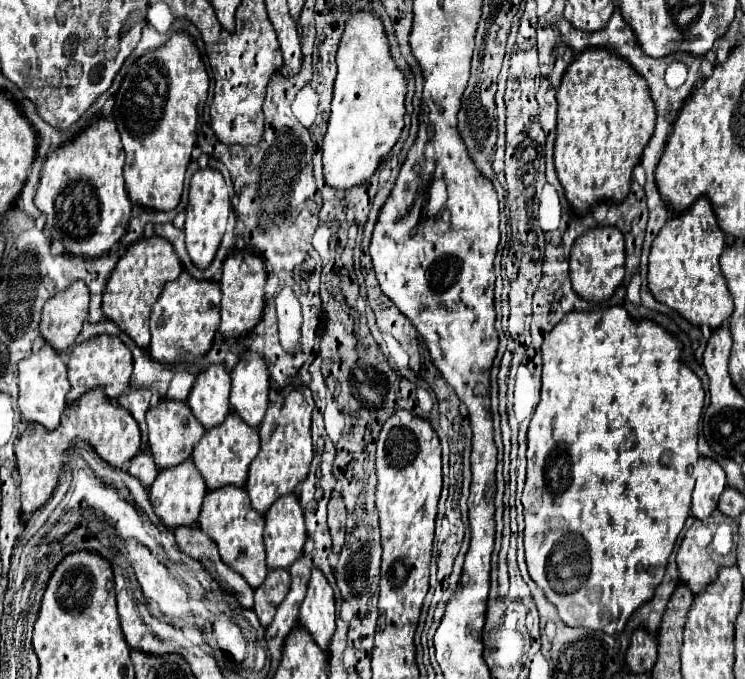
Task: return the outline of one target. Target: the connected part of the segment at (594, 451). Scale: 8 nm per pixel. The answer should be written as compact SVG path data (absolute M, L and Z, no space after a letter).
M610 306L602 312L572 312L548 332L542 344L542 396L528 428L528 472L522 494L524 506L524 548L530 578L544 590L546 598L558 608L560 618L568 626L582 626L590 630L604 630L610 634L622 632L632 612L654 596L654 588L664 576L668 556L674 542L684 528L690 514L692 494L692 464L700 458L698 454L698 422L704 406L702 380L682 362L684 344L664 330L654 320L634 320L624 306Z

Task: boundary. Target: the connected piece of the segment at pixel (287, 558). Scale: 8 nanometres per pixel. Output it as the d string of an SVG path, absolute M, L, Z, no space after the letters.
M292 492L276 500L268 512L264 544L268 568L290 568L300 556L306 542L304 512L298 496Z

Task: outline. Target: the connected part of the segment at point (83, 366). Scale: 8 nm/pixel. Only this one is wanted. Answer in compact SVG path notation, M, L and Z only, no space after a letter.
M108 334L92 336L92 340L86 340L84 344L76 346L70 352L68 380L72 384L72 390L68 394L68 400L76 400L86 390L96 386L104 386L110 398L118 398L130 388L130 376L132 376L132 354L124 346L124 342L118 336L108 336Z

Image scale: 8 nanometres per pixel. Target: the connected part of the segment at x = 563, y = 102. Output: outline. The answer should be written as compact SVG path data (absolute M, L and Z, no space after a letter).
M586 48L566 68L558 88L558 136L554 164L566 200L576 212L594 202L620 202L630 192L632 168L648 144L656 110L646 80L620 56L606 48Z

